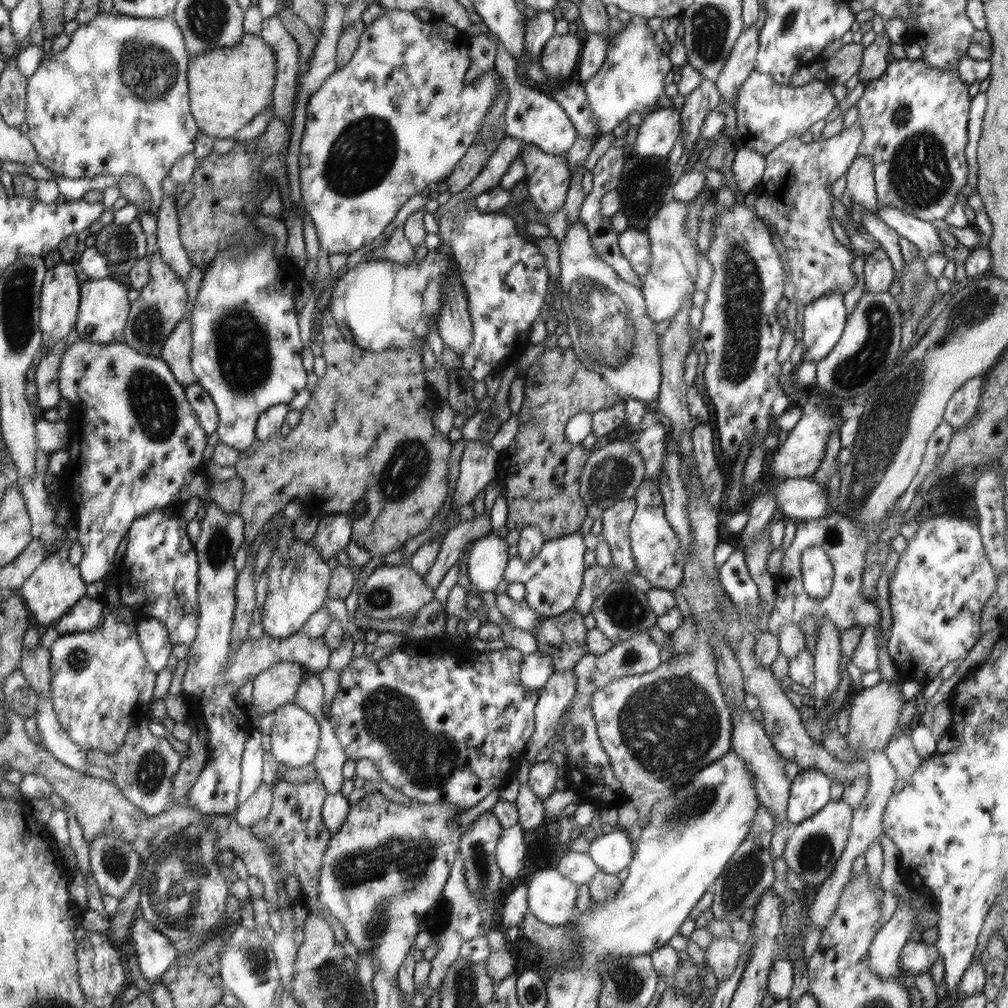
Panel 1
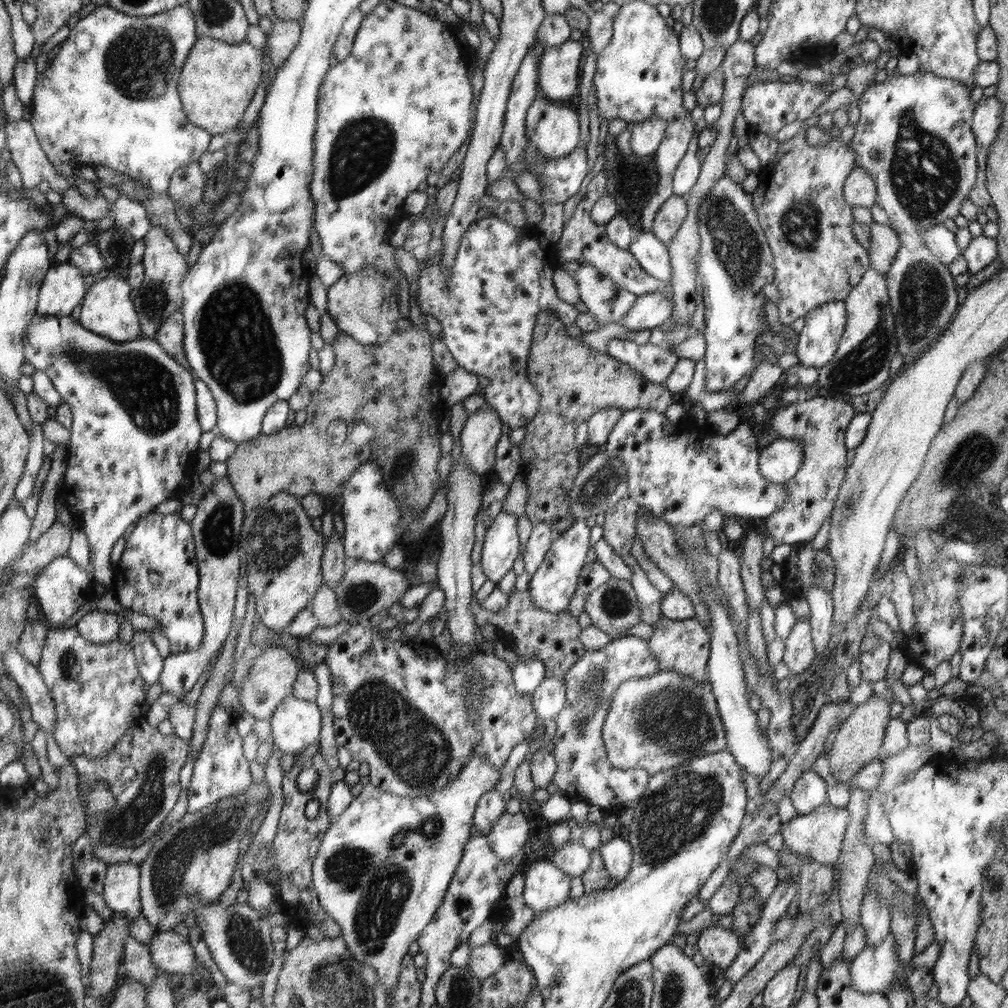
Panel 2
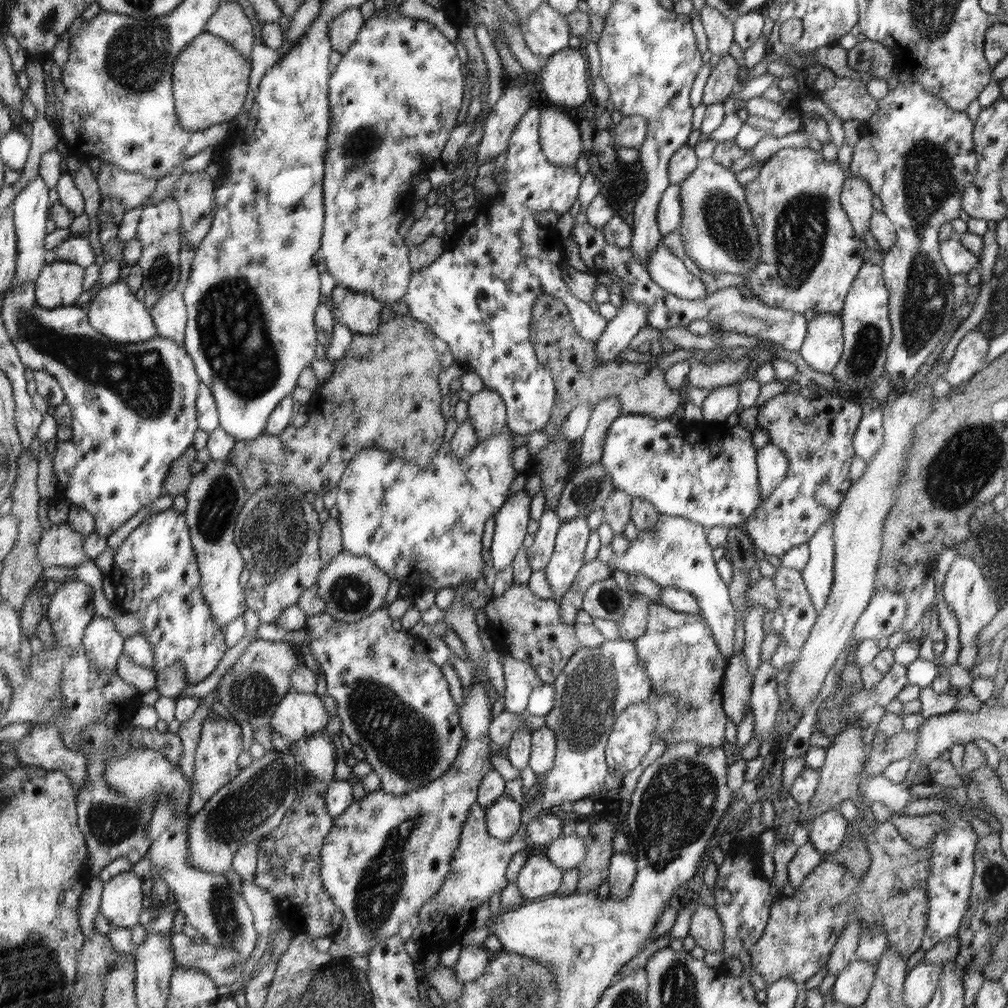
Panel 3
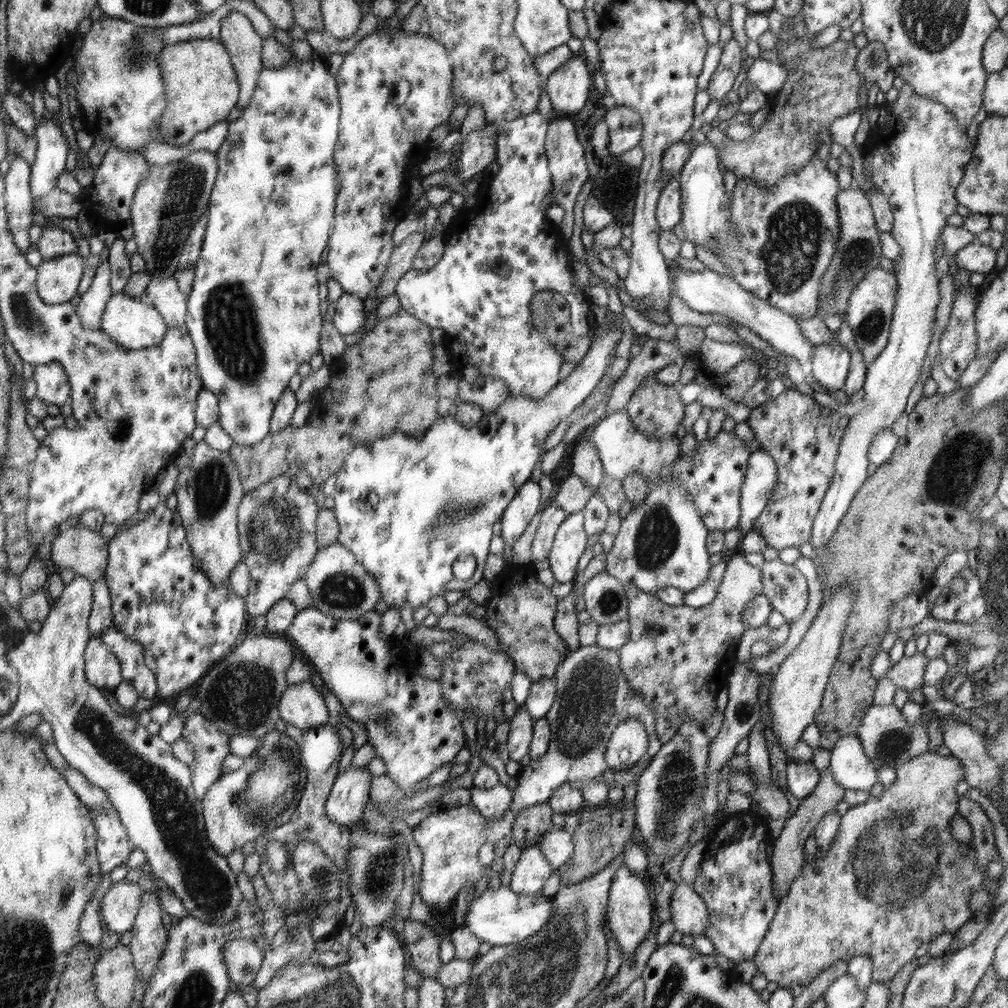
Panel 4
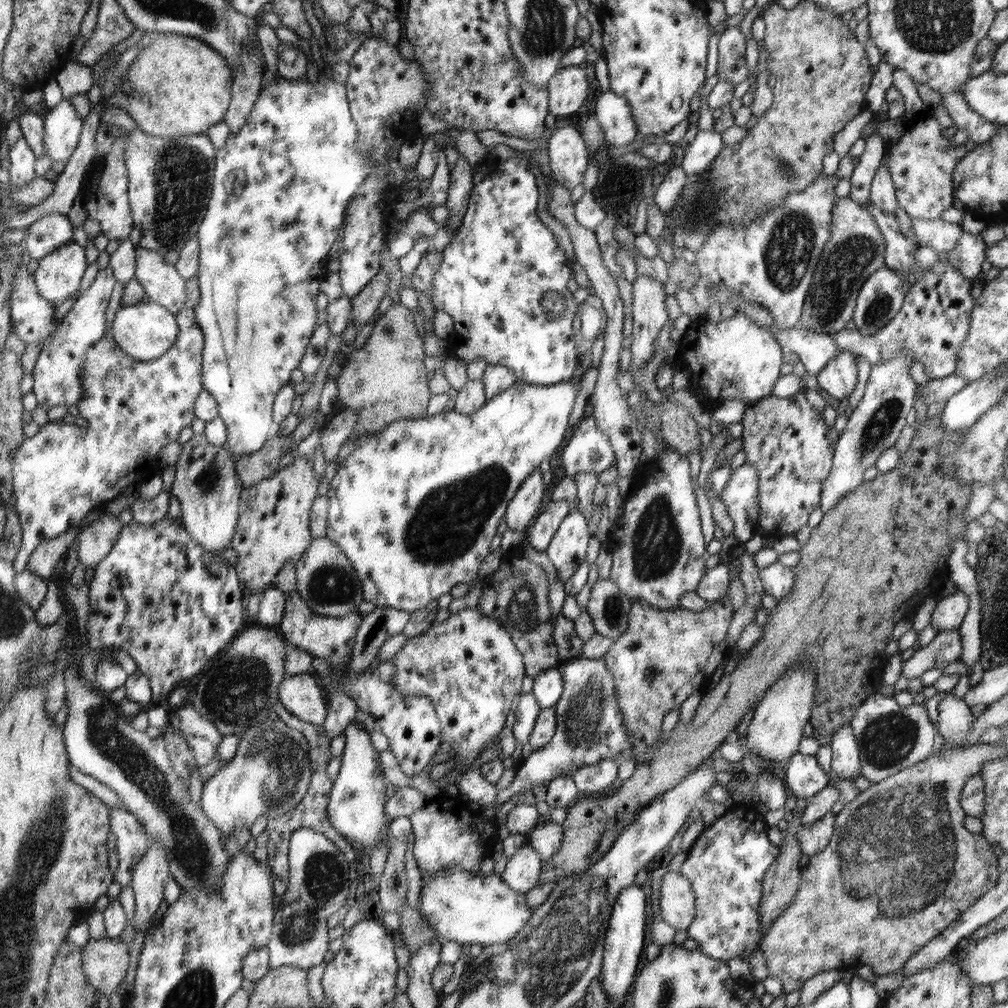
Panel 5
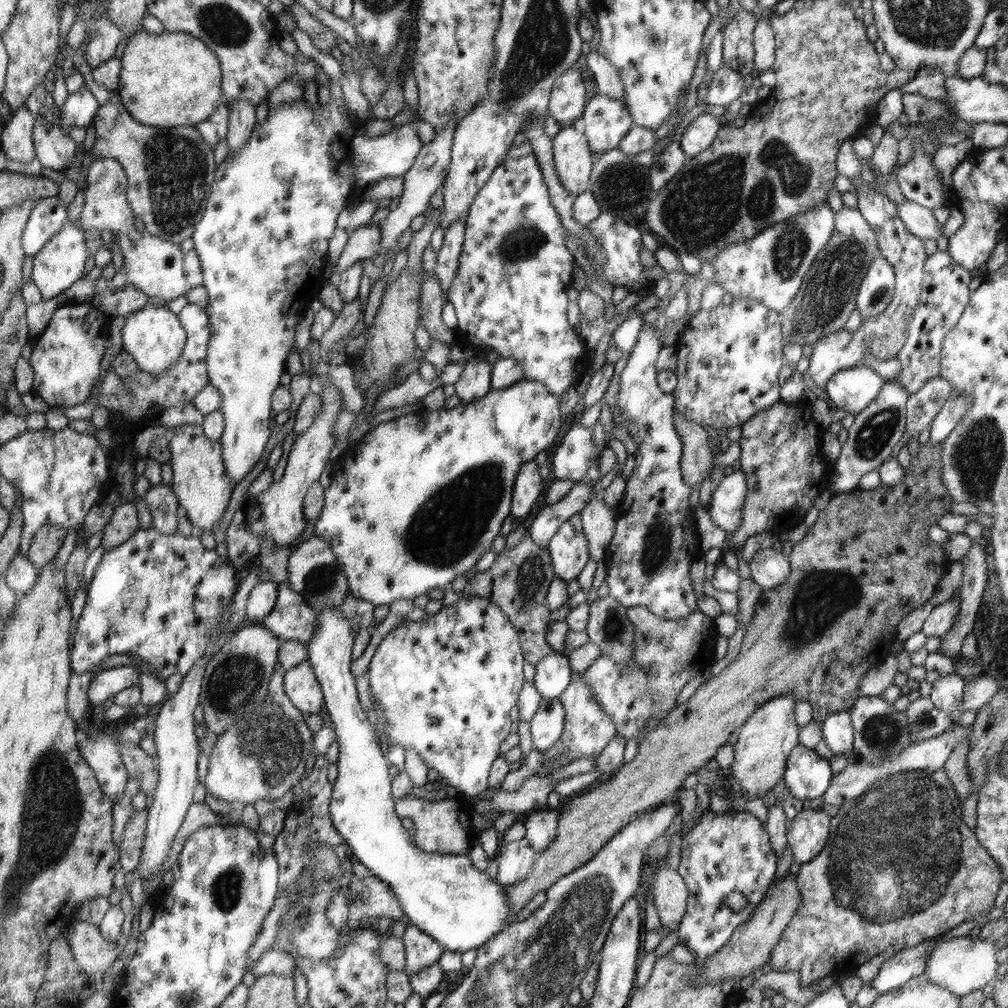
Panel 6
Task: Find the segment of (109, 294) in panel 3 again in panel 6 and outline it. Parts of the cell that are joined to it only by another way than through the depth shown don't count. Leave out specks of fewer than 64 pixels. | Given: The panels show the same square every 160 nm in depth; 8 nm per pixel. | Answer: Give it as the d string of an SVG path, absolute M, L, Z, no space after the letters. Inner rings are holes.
M148 304L125 319L121 330L122 350L134 356L136 364L139 364L143 371L156 374L164 372L182 355L187 342L187 329L167 306L154 307L153 304Z

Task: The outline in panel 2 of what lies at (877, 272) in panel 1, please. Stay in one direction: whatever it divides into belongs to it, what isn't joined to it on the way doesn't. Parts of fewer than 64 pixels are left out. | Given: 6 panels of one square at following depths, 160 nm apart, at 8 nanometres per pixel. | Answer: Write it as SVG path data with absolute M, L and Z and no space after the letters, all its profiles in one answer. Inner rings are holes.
M874 221L870 224L869 261L871 267L880 274L886 275L894 262L901 242L894 229Z

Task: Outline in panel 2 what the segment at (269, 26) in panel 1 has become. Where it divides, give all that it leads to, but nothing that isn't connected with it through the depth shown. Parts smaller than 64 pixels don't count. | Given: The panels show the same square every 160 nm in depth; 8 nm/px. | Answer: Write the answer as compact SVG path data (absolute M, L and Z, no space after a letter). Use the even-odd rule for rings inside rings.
M278 19L272 23L265 47L268 47L272 70L278 70L298 45L301 34L300 20Z

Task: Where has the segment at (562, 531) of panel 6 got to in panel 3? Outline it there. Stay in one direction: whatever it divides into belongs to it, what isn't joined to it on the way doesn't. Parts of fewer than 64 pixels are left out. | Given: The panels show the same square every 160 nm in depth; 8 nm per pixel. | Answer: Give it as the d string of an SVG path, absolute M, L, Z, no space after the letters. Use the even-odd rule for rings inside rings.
M580 517L567 521L558 530L553 556L544 568L554 600L560 600L572 587L574 580L585 564L584 552L590 537L587 518Z

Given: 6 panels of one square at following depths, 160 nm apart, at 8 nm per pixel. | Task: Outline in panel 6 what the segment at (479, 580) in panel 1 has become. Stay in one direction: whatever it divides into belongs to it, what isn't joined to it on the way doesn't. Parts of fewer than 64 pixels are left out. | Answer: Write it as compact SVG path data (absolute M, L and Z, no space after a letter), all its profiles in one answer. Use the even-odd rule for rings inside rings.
M536 461L525 463L515 479L512 517L526 518L544 490L544 480L538 474Z

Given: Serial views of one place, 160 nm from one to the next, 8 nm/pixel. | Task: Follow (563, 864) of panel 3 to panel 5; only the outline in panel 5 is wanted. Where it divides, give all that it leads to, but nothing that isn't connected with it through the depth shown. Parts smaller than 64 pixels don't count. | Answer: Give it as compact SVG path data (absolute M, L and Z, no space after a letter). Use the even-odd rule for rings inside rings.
M541 817L527 837L527 844L534 847L544 861L550 860L562 844L563 826L551 819Z

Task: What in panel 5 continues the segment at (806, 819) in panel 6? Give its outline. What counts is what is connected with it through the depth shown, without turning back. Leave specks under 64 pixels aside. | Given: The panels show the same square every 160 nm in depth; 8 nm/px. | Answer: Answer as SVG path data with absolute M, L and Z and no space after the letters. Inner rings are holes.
M828 811L818 822L808 828L795 832L796 838L802 847L805 855L812 856L821 853L830 842L833 835L836 815Z

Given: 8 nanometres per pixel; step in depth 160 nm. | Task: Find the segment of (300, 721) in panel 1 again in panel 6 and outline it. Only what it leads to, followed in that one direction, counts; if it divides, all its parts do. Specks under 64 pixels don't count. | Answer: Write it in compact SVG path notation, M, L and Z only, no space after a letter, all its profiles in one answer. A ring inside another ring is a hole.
M308 662L286 671L283 687L292 704L303 714L320 714L324 710L321 684Z

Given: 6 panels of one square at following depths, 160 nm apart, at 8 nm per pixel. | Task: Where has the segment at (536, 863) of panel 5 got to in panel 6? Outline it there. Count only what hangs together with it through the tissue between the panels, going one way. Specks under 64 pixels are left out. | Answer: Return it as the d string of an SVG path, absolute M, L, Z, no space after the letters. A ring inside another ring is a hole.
M525 838L504 843L495 856L499 864L495 879L504 888L521 882L531 874L537 857L538 852L536 849L532 850L531 844Z

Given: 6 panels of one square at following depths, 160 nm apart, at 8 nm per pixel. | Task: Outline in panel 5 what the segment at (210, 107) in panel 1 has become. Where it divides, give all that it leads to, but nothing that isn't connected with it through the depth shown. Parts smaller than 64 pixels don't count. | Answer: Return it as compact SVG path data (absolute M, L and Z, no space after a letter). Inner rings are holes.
M162 35L138 51L123 82L106 102L126 111L142 132L150 136L176 138L188 134L203 134L208 132L212 124L226 119L232 100L232 84L234 73L224 56L220 56L214 48L195 37Z

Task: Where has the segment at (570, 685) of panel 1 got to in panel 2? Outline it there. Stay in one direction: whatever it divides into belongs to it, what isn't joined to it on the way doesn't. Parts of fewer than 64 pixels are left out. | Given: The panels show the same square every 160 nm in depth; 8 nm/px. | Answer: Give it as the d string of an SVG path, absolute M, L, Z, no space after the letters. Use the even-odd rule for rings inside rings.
M546 677L530 695L537 716L542 720L555 720L566 704L566 685L558 677Z

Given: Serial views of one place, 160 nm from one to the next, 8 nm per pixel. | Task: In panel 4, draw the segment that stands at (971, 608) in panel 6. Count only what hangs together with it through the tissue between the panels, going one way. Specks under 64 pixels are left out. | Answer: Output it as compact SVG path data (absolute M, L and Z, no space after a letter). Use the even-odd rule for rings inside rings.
M924 653L915 654L911 658L904 657L889 668L886 676L896 688L902 688L911 693L912 690L920 688L924 683L926 662L928 662L928 657Z

